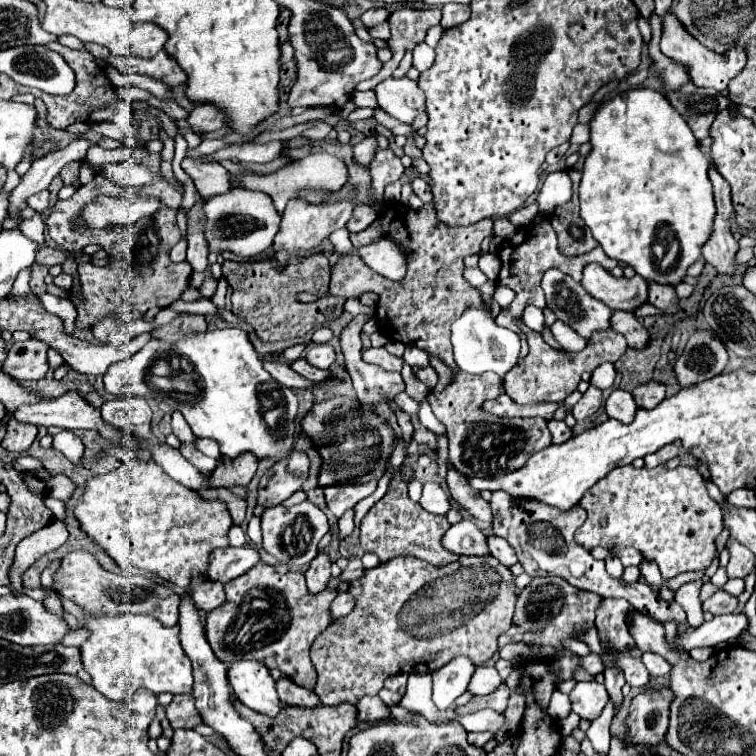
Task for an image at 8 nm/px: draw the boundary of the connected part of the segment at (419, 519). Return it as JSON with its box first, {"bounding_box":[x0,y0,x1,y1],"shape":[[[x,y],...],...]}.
{"bounding_box":[360,466,460,566],"shape":[[[400,466],[392,474],[386,496],[362,520],[362,536],[360,536],[362,548],[376,552],[380,562],[388,562],[400,554],[416,556],[434,566],[444,566],[444,564],[456,562],[460,556],[448,552],[442,546],[442,536],[450,528],[450,522],[444,516],[426,512],[420,504],[414,504],[408,498],[408,480],[410,478],[412,478],[412,468],[408,468],[408,466]]]}

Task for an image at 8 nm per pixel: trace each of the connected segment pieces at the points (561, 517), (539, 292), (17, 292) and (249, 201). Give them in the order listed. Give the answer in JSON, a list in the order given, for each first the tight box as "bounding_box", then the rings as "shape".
[{"bounding_box":[492,492,686,624],"shape":[[[494,492],[492,500],[492,520],[494,520],[494,534],[506,538],[508,544],[516,550],[520,564],[530,576],[562,576],[568,584],[598,594],[600,598],[626,598],[638,612],[658,620],[668,622],[676,620],[678,624],[686,622],[686,614],[680,604],[664,602],[656,592],[650,590],[648,584],[626,584],[622,578],[610,578],[606,574],[604,562],[592,558],[592,554],[574,540],[574,532],[584,524],[586,512],[582,506],[574,506],[568,512],[560,512],[558,508],[550,508],[538,500],[524,500],[514,502],[508,508],[508,496],[504,492]]]},{"bounding_box":[496,214,618,335],"shape":[[[536,214],[530,224],[526,224],[524,228],[518,228],[516,234],[514,234],[510,240],[502,242],[502,248],[500,248],[500,254],[498,254],[498,256],[500,256],[500,260],[502,260],[502,270],[500,270],[498,284],[512,288],[512,290],[516,292],[516,298],[512,300],[510,306],[506,306],[506,308],[500,310],[496,322],[498,322],[500,326],[516,332],[518,335],[522,334],[522,330],[518,328],[516,320],[522,318],[522,312],[524,312],[526,306],[546,308],[544,290],[540,288],[540,280],[542,280],[542,276],[544,276],[546,270],[558,268],[558,270],[562,270],[562,272],[568,272],[576,282],[580,282],[580,280],[582,280],[582,270],[584,270],[584,266],[590,264],[590,262],[600,264],[604,270],[612,270],[612,268],[618,264],[616,260],[604,256],[604,250],[602,250],[601,246],[596,246],[590,254],[584,254],[584,256],[572,256],[572,258],[562,256],[562,254],[558,252],[558,246],[556,246],[556,232],[552,230],[550,218],[544,218],[542,214]]]},{"bounding_box":[10,268,32,300],"shape":[[[26,268],[26,270],[22,270],[18,274],[18,280],[14,282],[14,292],[10,296],[14,300],[16,298],[28,298],[28,296],[32,296],[32,290],[30,290],[30,268]]]},{"bounding_box":[178,182,280,260],"shape":[[[190,182],[184,188],[182,202],[178,210],[188,214],[198,202],[202,202],[204,212],[204,234],[206,242],[210,246],[210,252],[232,252],[238,258],[250,260],[262,252],[266,252],[278,232],[280,226],[280,214],[276,212],[272,198],[268,198],[264,192],[252,192],[252,190],[228,190],[226,194],[214,194],[214,196],[202,196],[196,186]]]}]

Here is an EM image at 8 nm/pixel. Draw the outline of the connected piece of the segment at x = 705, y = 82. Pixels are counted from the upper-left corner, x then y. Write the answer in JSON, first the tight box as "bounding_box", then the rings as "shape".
{"bounding_box":[660,12,746,92],"shape":[[[668,12],[664,16],[664,34],[662,34],[662,40],[660,40],[660,50],[664,52],[664,56],[676,60],[676,64],[684,64],[688,68],[692,84],[704,86],[704,88],[714,88],[718,92],[724,92],[728,88],[728,82],[732,80],[732,76],[738,76],[740,70],[746,64],[746,52],[744,52],[744,48],[732,48],[724,56],[716,54],[716,52],[704,48],[698,40],[694,40],[682,28],[682,24],[676,20],[676,16],[672,12]]]}

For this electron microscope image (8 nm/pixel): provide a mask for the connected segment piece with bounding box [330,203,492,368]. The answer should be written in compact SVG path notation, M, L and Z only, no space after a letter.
M432 203L425 204L420 210L410 209L402 204L387 205L387 209L380 214L380 218L374 224L370 224L366 230L362 230L358 234L352 234L350 240L356 248L368 245L370 240L380 240L380 238L394 238L396 242L400 242L406 256L408 256L406 278L402 282L392 282L392 280L372 272L356 254L342 254L338 264L332 268L330 294L348 300L348 298L360 298L362 292L376 292L380 296L380 300L378 300L378 322L380 322L380 330L382 330L384 336L388 336L390 340L410 344L410 346L418 346L418 348L426 350L428 354L440 356L450 368L456 368L454 358L452 358L452 344L450 344L450 326L452 326L452 322L462 316L468 302L476 304L484 310L490 310L488 306L482 304L478 290L472 288L464 280L464 276L462 276L462 272L464 272L462 258L468 256L468 254L478 254L482 240L490 232L492 232L492 220L490 218L484 218L484 220L472 224L472 226L452 227L442 224L437 219L436 210Z

